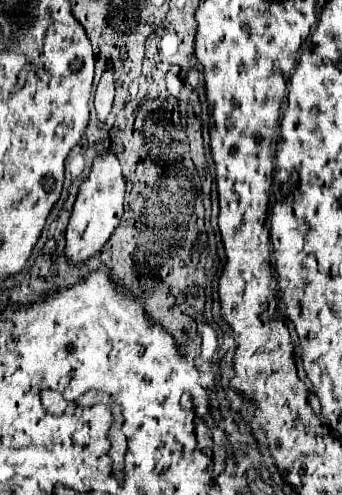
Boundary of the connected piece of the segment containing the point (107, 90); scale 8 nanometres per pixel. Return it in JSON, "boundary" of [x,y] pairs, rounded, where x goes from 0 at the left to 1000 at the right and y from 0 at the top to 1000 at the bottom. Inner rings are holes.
{"boundary":[[[316,137],[298,149],[298,158],[287,166],[287,178],[281,178],[281,194],[275,194],[275,222],[281,222],[287,246],[304,246],[310,234],[322,230],[333,186],[339,186],[339,178],[333,178],[333,145],[327,145],[327,137]]]}

